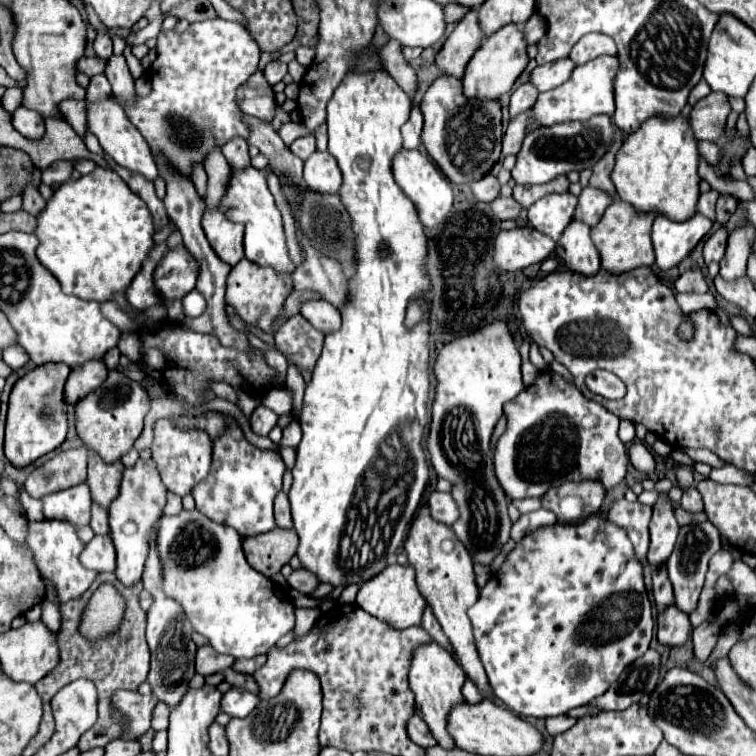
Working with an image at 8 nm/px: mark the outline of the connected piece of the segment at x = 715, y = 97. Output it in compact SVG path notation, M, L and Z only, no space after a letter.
M711 92L707 98L699 100L689 116L695 136L699 140L709 140L715 144L725 132L729 112L731 106L727 102L727 96L721 96L721 92Z

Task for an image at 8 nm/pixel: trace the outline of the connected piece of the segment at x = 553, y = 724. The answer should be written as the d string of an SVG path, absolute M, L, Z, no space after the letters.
M557 716L557 718L547 718L547 732L551 736L557 736L557 734L563 734L565 730L569 730L573 724L575 724L575 718L569 718L569 716Z

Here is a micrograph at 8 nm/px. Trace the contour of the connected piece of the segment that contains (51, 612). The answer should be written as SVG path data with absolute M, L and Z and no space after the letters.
M47 600L43 602L43 616L45 624L49 624L49 628L53 628L53 632L59 630L59 610L55 604L49 604Z

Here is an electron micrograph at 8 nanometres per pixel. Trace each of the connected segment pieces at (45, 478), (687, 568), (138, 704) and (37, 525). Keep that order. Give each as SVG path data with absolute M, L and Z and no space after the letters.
M85 446L59 452L57 456L45 460L37 466L25 480L25 490L31 498L41 498L49 492L65 490L87 480L87 456Z
M705 520L705 522L693 522L687 526L679 528L679 536L675 542L675 550L667 560L667 574L673 584L673 594L675 594L675 606L681 608L683 612L691 614L693 608L697 606L703 582L705 582L705 572L707 572L707 562L709 558L721 550L721 536L717 528Z
M117 690L111 696L111 706L123 714L123 740L139 740L149 728L153 718L153 708L157 704L157 698L153 694L141 696L133 690Z
M69 520L31 522L29 524L29 548L35 554L35 564L37 564L39 572L55 584L61 602L81 596L93 584L93 580L97 576L95 570L87 570L79 562L79 556L85 548L85 542L77 536L77 528Z

